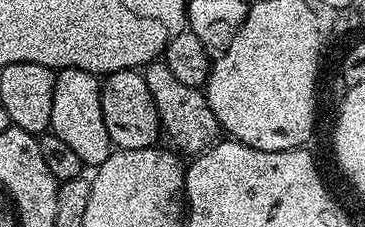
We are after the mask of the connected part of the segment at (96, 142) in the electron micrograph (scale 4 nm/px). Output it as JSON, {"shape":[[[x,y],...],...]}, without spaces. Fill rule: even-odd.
{"shape":[[[63,68],[55,75],[49,131],[60,138],[60,142],[65,142],[84,166],[103,164],[110,157],[112,141],[108,126],[104,126],[102,85],[95,73],[79,68]]]}

